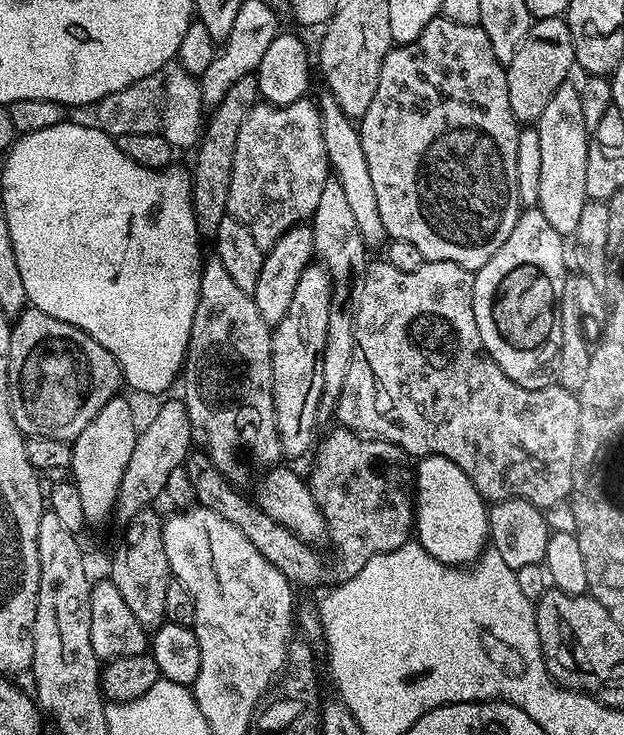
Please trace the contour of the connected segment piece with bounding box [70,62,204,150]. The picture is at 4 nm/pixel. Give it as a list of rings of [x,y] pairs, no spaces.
[[[179,62],[163,64],[158,71],[126,86],[122,90],[112,92],[106,98],[95,100],[93,104],[77,104],[71,109],[71,123],[78,126],[86,126],[94,130],[102,130],[110,137],[118,137],[122,134],[158,134],[170,142],[173,149],[180,148],[191,149],[193,145],[200,140],[202,135],[202,118],[200,112],[203,111],[203,105],[200,101],[200,85],[197,77],[183,70]]]

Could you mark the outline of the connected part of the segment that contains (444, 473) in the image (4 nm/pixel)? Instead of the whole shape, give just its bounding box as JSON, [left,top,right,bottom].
[414,456,489,566]

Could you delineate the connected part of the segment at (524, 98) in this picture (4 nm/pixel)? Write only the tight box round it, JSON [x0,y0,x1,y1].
[506,16,575,126]

